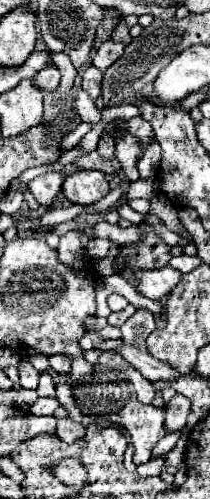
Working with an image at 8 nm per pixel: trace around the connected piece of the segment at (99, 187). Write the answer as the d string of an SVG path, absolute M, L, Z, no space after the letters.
M76 171L62 183L62 193L70 203L90 205L102 199L110 191L106 175L102 171Z

